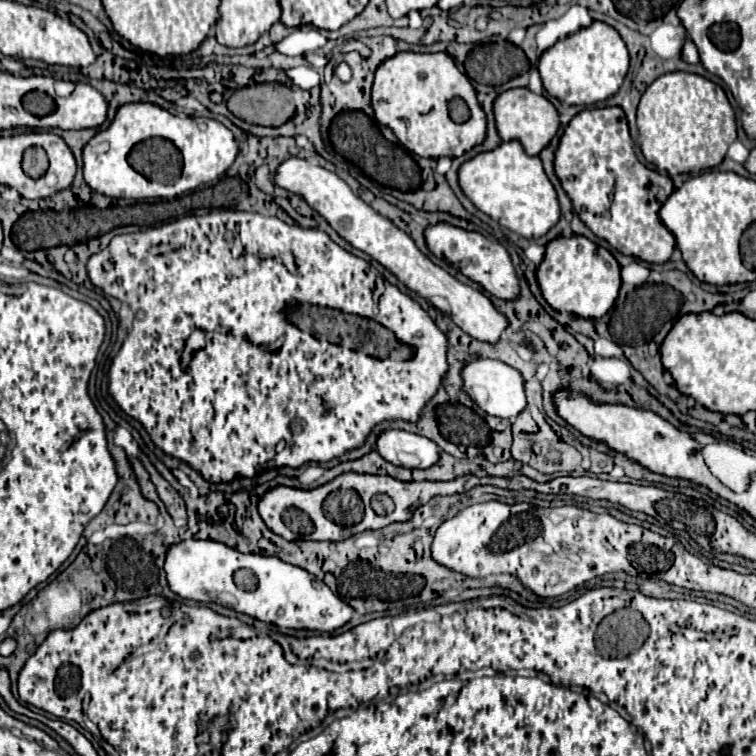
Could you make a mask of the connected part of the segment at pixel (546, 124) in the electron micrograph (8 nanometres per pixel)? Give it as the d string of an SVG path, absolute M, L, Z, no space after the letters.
M512 88L498 94L494 100L494 116L496 116L496 128L500 138L504 142L518 140L528 156L538 156L540 150L552 140L552 136L560 126L558 112L552 106L552 102L542 94L534 94L528 88Z

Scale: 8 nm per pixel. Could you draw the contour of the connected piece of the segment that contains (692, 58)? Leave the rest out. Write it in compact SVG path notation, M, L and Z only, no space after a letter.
M686 40L684 46L682 46L682 60L688 62L688 64L696 64L698 62L698 50L694 48L694 44L690 40Z

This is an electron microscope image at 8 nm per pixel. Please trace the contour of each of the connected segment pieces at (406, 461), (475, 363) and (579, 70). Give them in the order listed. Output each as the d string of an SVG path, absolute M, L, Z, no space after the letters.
M382 430L376 440L378 454L404 468L430 468L438 460L438 446L406 430Z
M474 358L472 362L466 362L462 366L462 382L464 382L464 392L486 412L498 418L514 418L518 412L526 406L526 396L524 396L524 380L522 374L508 364L500 360L490 360L490 358Z
M594 20L588 28L580 28L542 52L538 72L544 90L552 98L558 98L564 104L592 106L618 92L628 72L628 50L612 26Z

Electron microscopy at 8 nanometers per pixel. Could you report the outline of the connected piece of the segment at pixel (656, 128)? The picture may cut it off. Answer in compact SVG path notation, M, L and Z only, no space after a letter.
M668 72L642 94L638 130L644 158L660 172L670 176L694 174L716 168L726 158L728 146L736 140L736 118L726 92L718 84L698 74Z

